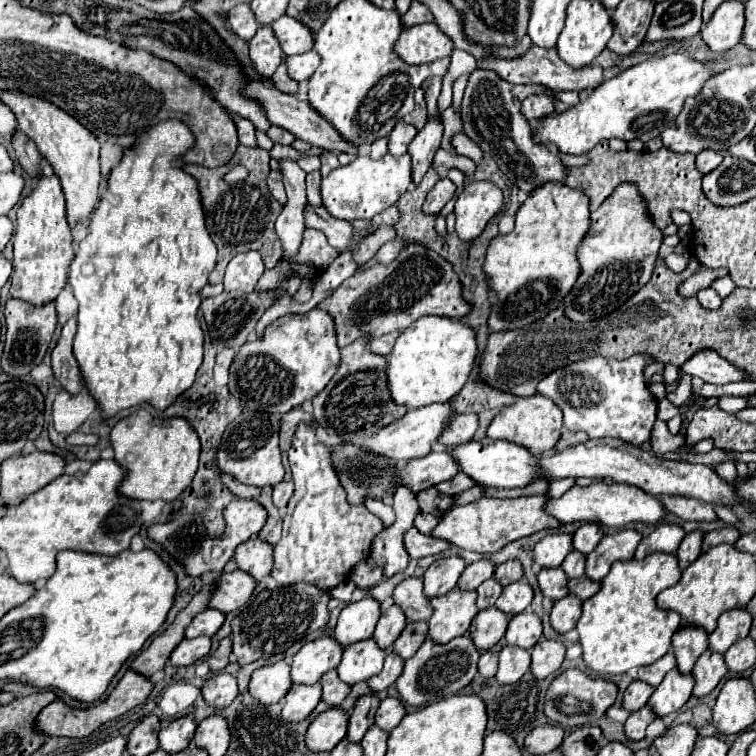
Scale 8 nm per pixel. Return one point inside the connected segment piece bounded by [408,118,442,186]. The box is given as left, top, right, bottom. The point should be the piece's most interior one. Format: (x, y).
(422, 149)

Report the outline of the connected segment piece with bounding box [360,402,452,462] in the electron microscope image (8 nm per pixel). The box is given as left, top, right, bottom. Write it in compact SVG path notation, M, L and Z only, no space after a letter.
M448 402L446 404L430 404L430 406L414 408L414 410L408 410L398 422L382 428L382 432L376 432L374 436L366 438L360 446L370 454L386 456L388 460L394 460L394 462L422 458L430 452L432 442L438 440L438 436L444 432L450 418L452 418L452 410L450 410Z

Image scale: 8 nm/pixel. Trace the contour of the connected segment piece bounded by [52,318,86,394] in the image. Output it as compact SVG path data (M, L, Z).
M70 318L62 326L60 340L52 350L52 370L54 370L54 378L62 384L64 390L68 390L70 394L80 394L86 388L84 388L82 374L78 370L78 362L72 356L74 334L76 334L76 318Z

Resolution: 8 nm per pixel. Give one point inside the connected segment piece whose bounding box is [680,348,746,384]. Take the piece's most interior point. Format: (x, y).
(706, 363)

